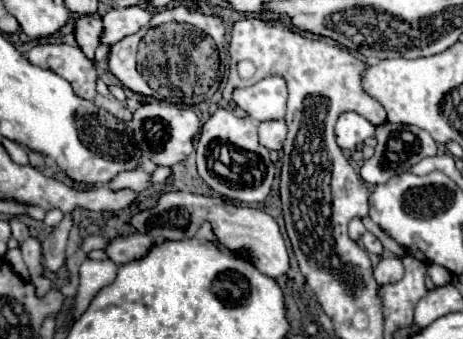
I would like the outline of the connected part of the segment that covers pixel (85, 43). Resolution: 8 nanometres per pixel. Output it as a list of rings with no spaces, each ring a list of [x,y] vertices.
[[[81,16],[75,20],[75,40],[89,60],[93,60],[95,48],[99,46],[99,32],[103,32],[101,18]]]

